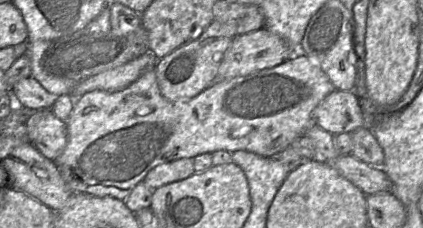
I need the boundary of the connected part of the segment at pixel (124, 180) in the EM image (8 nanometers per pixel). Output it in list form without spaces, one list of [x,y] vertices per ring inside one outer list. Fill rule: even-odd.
[[[295,52],[283,63],[269,69],[264,69],[251,73],[246,76],[235,77],[229,80],[213,83],[209,88],[201,92],[190,100],[170,101],[160,92],[155,67],[146,70],[136,81],[127,88],[117,92],[105,92],[95,90],[88,92],[75,99],[74,107],[66,120],[67,125],[67,144],[63,152],[54,160],[63,180],[73,194],[88,194],[94,197],[113,197],[125,201],[132,190],[144,180],[150,170],[158,165],[179,160],[182,158],[195,158],[204,153],[212,154],[216,151],[235,151],[243,150],[255,153],[262,157],[275,157],[287,148],[314,124],[315,108],[333,91],[334,85],[321,69],[318,63],[300,52]]]

